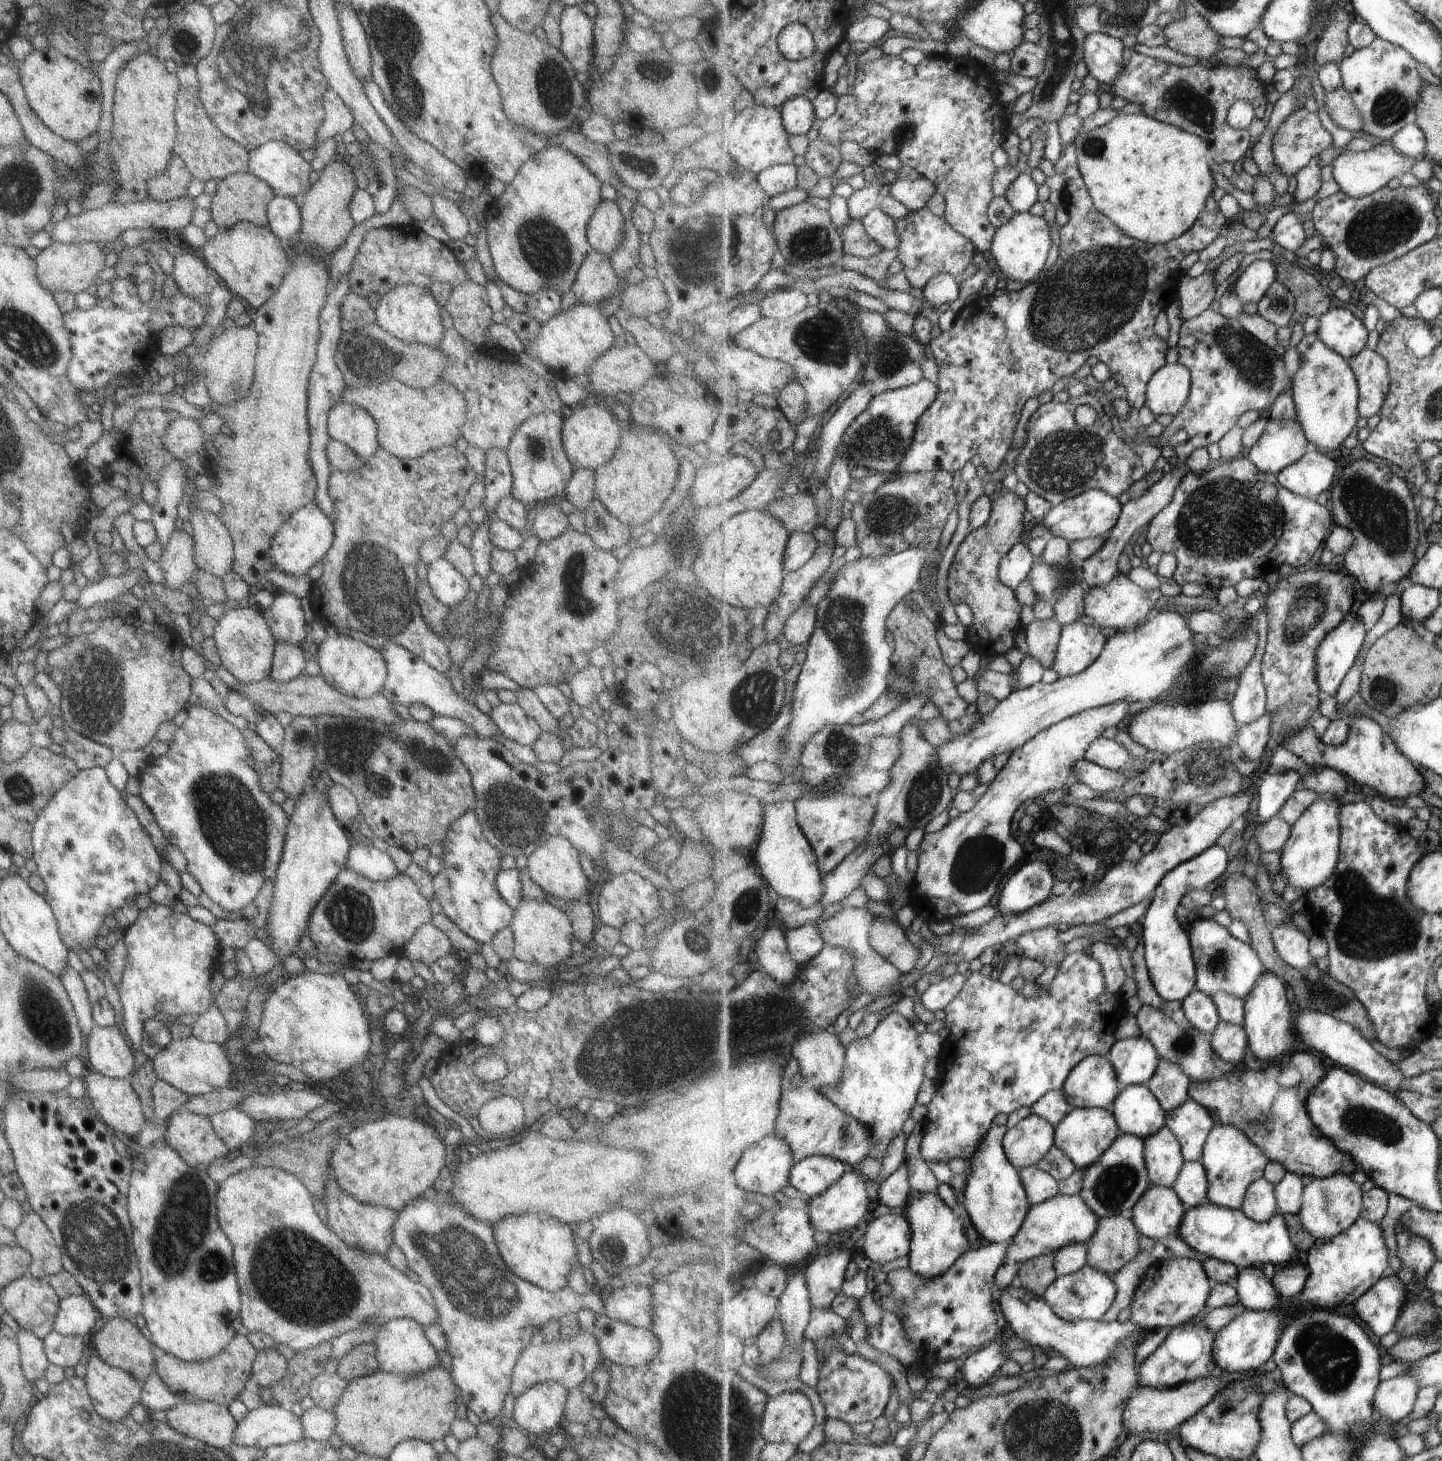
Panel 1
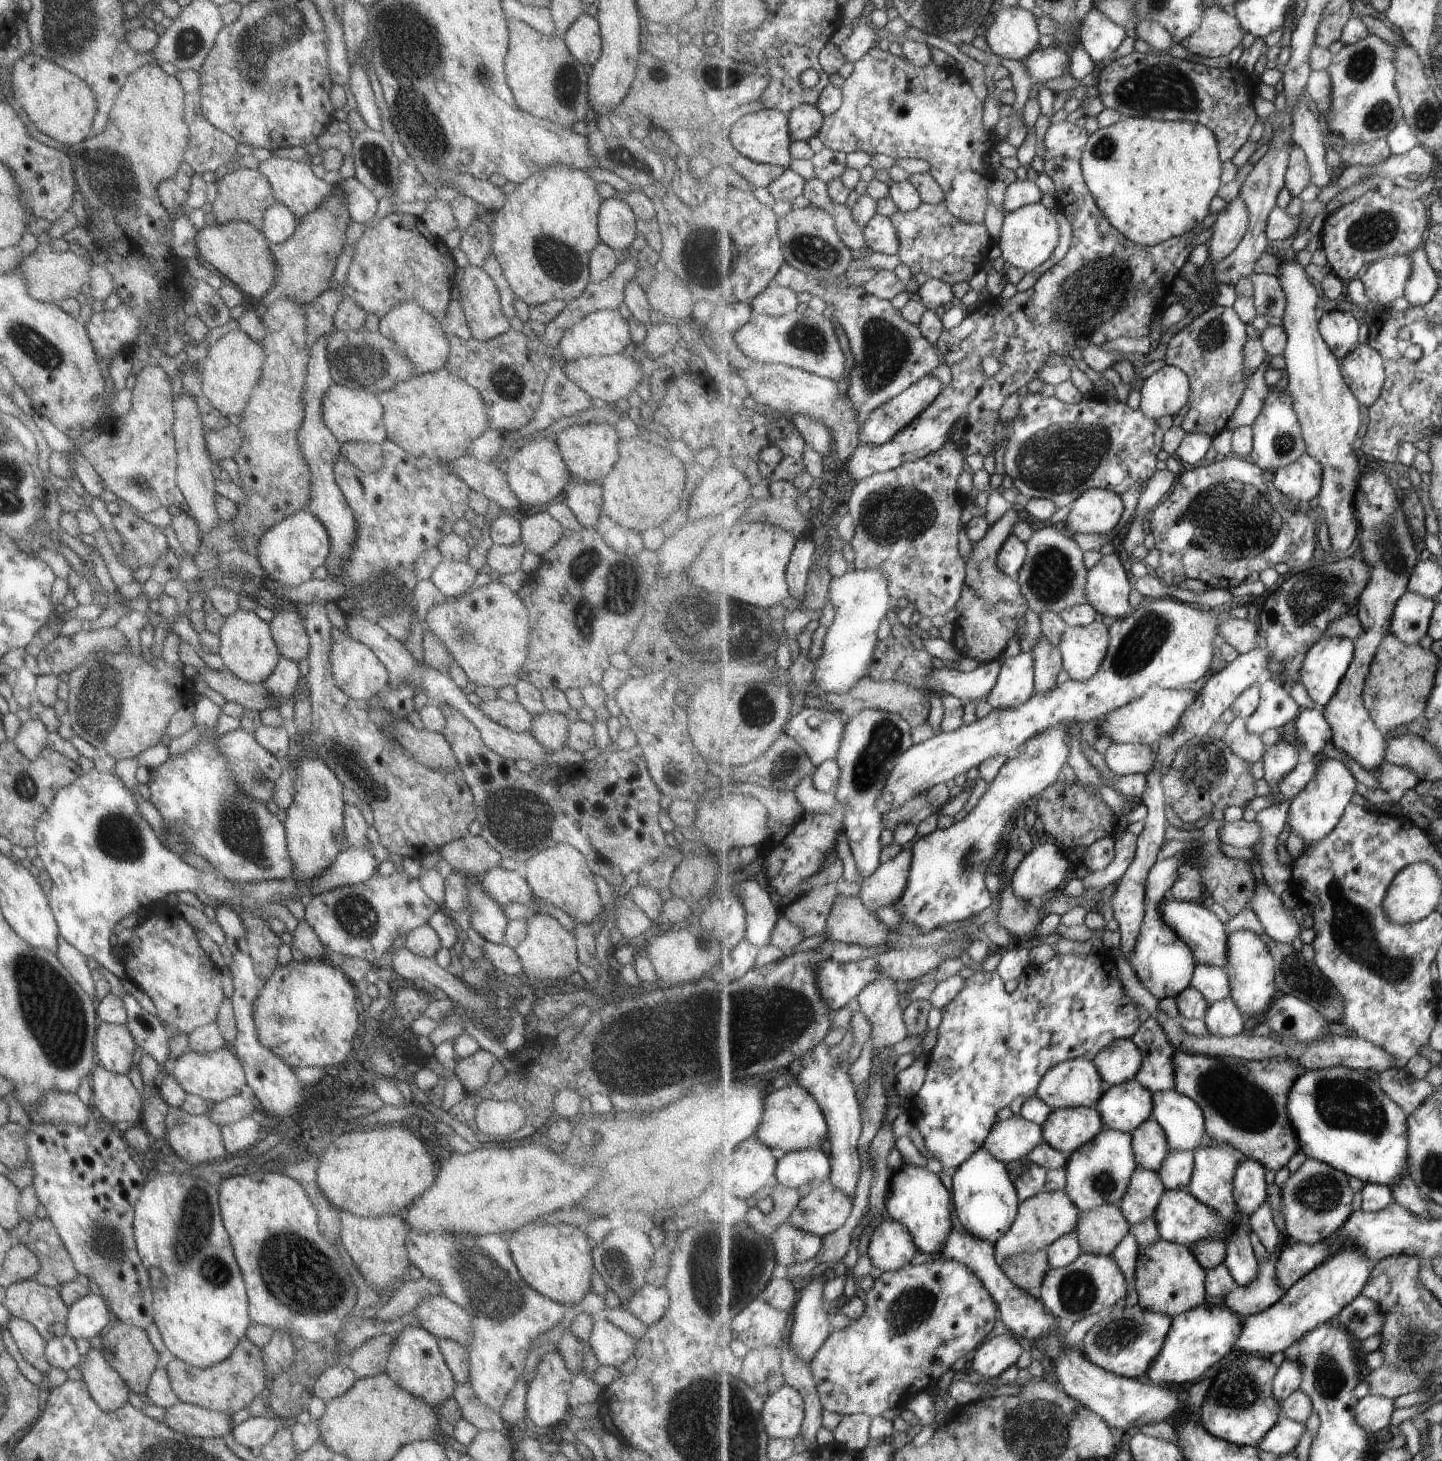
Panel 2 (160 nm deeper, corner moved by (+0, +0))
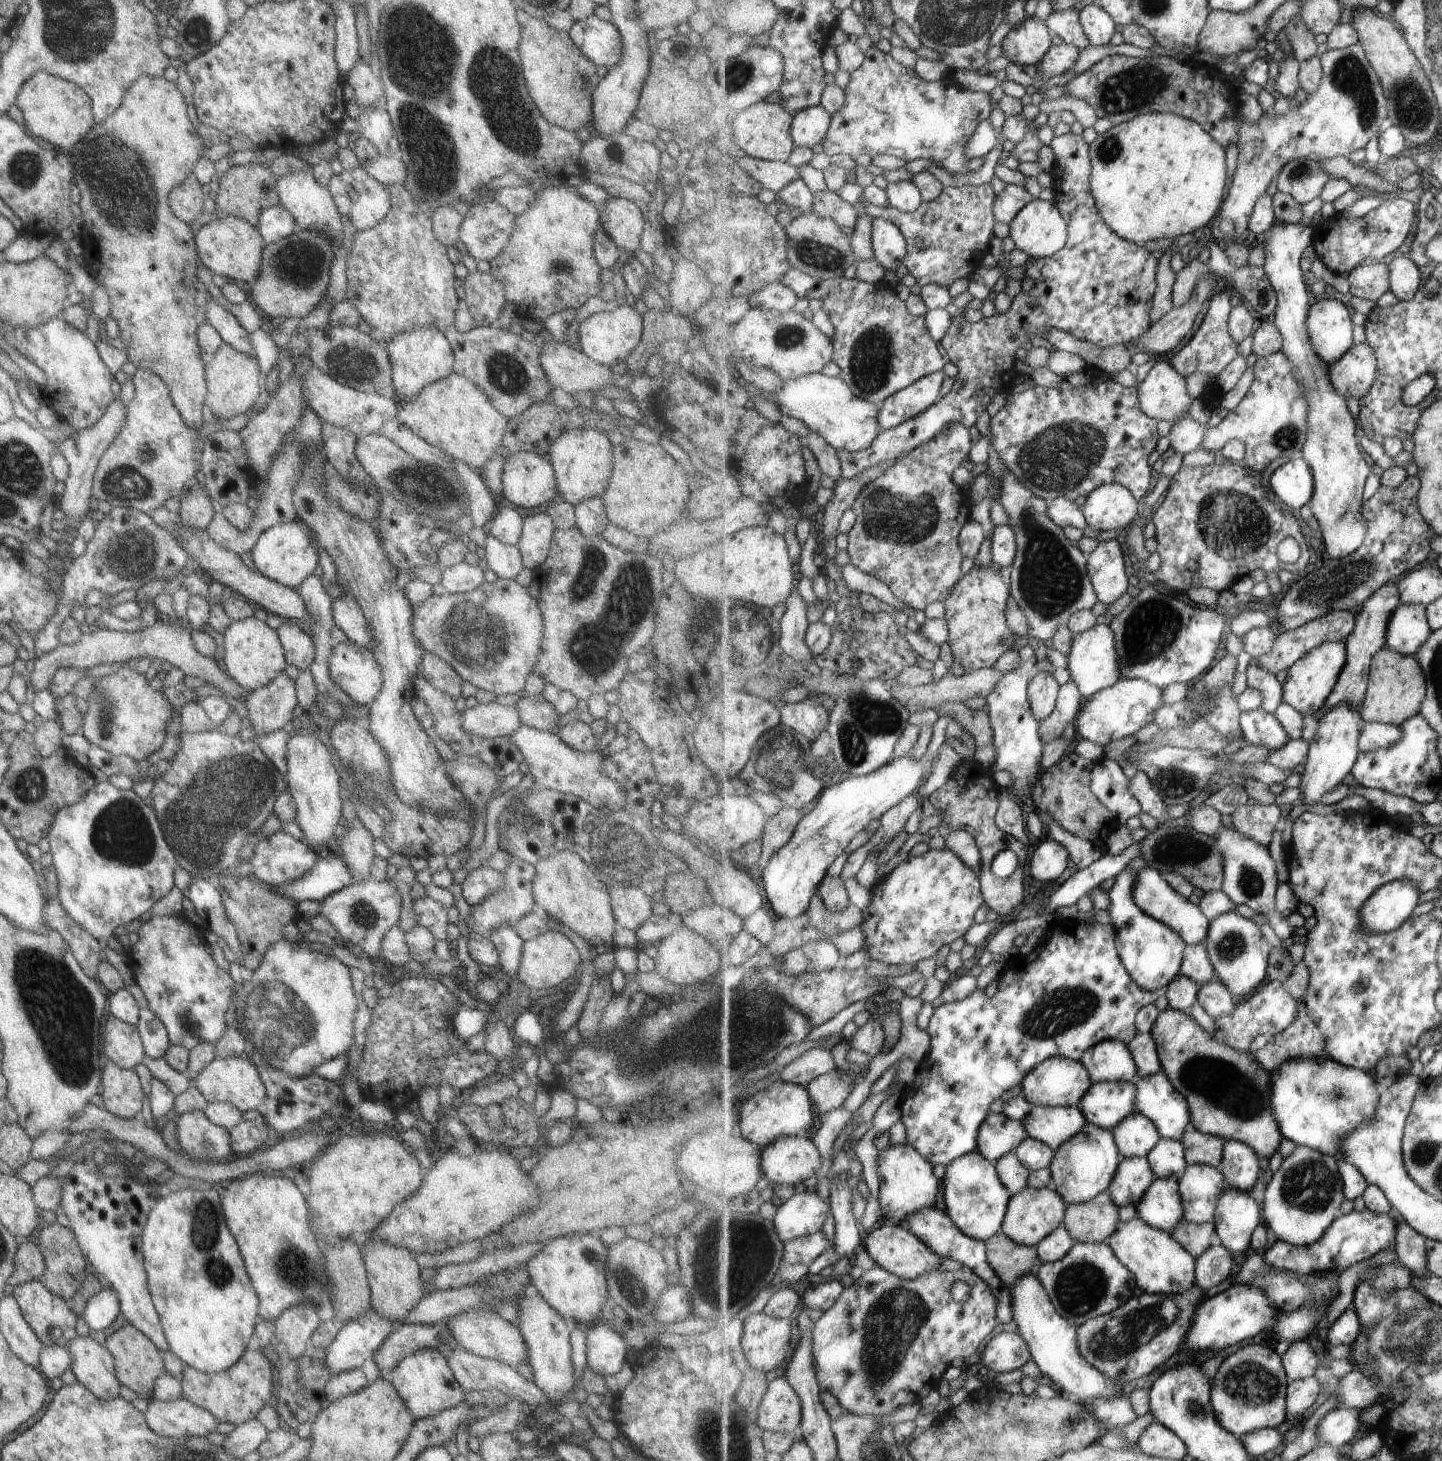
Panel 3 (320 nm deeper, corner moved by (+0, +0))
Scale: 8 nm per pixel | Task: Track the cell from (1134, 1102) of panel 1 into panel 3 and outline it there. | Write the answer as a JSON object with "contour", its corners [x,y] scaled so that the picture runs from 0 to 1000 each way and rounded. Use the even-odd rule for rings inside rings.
{"contour":[[[761,741],[749,753],[748,758],[755,769],[769,773],[788,761],[787,741]]]}

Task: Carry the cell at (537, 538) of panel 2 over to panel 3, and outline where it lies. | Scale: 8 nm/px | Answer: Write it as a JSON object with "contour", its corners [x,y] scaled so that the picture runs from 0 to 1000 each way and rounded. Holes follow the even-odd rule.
{"contour":[[[377,350],[362,355],[361,367],[358,371],[364,389],[371,392],[380,380],[381,372],[385,361]]]}

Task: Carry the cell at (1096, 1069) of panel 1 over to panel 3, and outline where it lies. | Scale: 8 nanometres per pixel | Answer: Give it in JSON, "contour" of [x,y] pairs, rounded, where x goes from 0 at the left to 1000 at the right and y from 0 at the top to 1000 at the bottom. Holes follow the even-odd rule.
{"contour":[[[737,723],[727,724],[711,736],[708,749],[717,756],[728,758],[748,757],[749,753],[758,743],[757,736],[750,726],[745,726]]]}

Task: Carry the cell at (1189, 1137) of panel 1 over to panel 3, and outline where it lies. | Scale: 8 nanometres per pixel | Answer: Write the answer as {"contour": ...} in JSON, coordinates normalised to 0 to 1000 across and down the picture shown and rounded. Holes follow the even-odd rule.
{"contour":[[[808,733],[802,735],[790,737],[786,739],[788,745],[788,760],[797,765],[802,770],[807,779],[819,780],[827,771],[827,761],[824,753],[816,745]]]}

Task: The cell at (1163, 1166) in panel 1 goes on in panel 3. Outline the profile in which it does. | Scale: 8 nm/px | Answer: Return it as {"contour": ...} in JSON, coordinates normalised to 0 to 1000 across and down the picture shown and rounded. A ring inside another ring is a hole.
{"contour":[[[790,761],[779,766],[770,775],[779,792],[795,792],[806,778],[802,770]]]}

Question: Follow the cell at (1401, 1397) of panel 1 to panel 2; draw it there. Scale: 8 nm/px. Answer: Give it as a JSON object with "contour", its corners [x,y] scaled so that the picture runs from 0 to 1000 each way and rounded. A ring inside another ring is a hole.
{"contour":[[[949,954],[938,962],[940,973],[948,980],[951,979],[954,982],[963,976],[966,966],[967,964],[965,958],[956,955]]]}

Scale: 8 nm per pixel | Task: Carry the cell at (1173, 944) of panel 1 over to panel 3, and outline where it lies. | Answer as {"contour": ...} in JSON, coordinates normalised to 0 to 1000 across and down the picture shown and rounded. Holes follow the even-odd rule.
{"contour":[[[780,595],[774,600],[773,606],[768,611],[770,617],[770,631],[774,637],[774,648],[777,657],[779,658],[780,663],[786,671],[798,678],[809,678],[819,666],[822,645],[815,636],[793,624],[788,620],[786,615],[786,608],[790,599],[791,595],[789,597]]]}

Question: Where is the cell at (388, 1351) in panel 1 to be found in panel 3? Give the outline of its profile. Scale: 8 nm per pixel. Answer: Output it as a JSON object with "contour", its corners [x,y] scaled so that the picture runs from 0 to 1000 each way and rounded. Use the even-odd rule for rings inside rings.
{"contour":[[[292,923],[280,928],[270,938],[268,944],[286,972],[302,969],[320,958],[321,953],[315,944],[309,930],[302,923]]]}

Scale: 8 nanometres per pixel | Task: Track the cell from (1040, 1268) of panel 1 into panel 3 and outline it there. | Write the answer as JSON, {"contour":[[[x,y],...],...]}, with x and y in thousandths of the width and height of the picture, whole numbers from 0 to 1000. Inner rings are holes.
{"contour":[[[696,843],[685,847],[684,852],[688,869],[700,881],[711,871],[718,871],[722,865],[718,853],[707,851]]]}

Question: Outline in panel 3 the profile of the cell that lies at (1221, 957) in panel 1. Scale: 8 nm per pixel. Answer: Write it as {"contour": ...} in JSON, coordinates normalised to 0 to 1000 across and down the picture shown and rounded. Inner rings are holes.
{"contour":[[[794,593],[791,595],[791,599],[788,601],[787,608],[786,608],[786,615],[793,624],[800,627],[802,630],[807,630],[813,636],[815,636],[821,641],[822,645],[829,647],[835,645],[837,642],[840,630],[836,627],[832,619],[826,619],[823,615],[817,611],[802,595]]]}

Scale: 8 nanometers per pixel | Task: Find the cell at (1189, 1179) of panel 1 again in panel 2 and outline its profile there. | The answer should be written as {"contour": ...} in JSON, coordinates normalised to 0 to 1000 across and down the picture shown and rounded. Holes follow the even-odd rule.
{"contour":[[[813,787],[811,788],[809,793],[807,794],[803,803],[807,810],[811,815],[822,814],[826,809],[829,801],[828,789]]]}

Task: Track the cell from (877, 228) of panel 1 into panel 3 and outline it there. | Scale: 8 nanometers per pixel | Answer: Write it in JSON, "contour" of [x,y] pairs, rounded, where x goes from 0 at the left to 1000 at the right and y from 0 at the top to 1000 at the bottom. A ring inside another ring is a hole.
{"contour":[[[612,149],[605,151],[605,168],[606,177],[614,183],[614,188],[620,187],[630,175],[630,164],[627,159],[620,152]]]}

